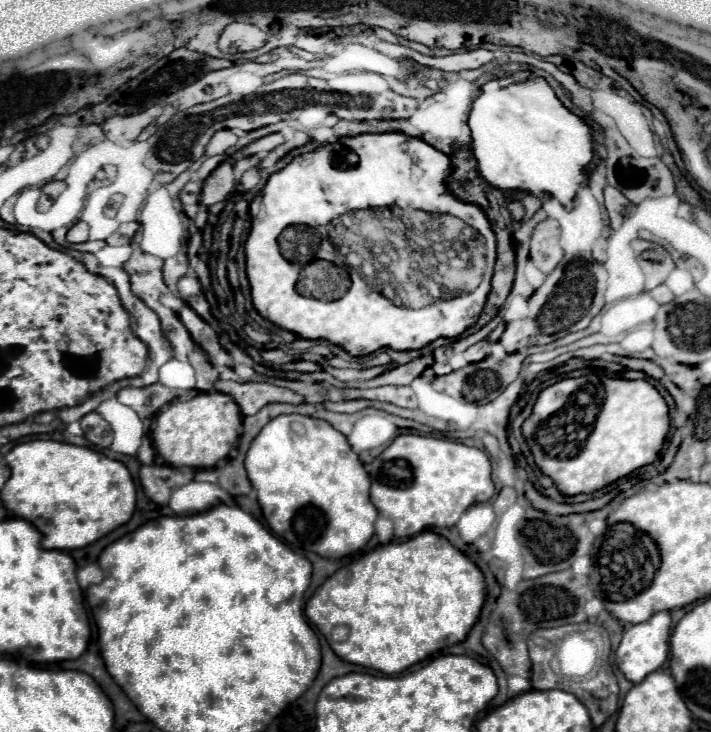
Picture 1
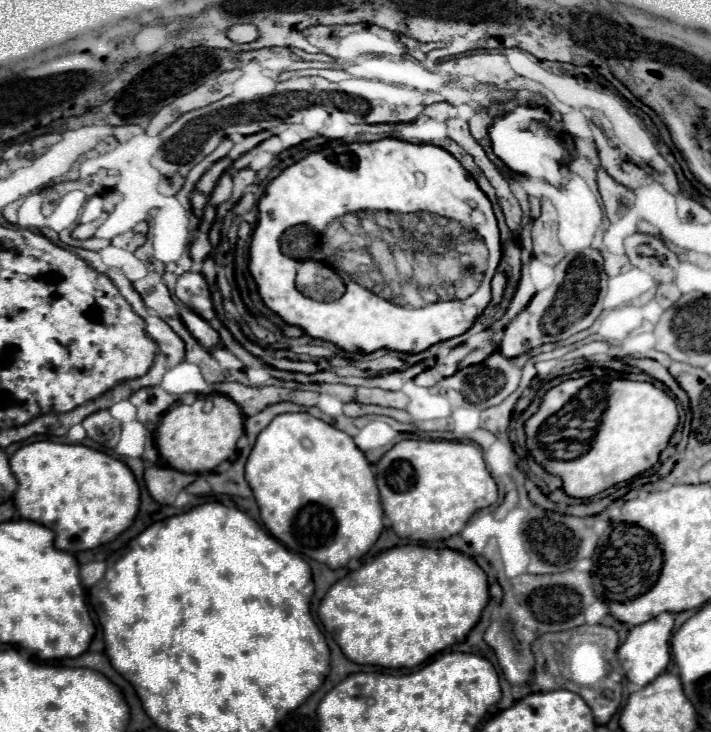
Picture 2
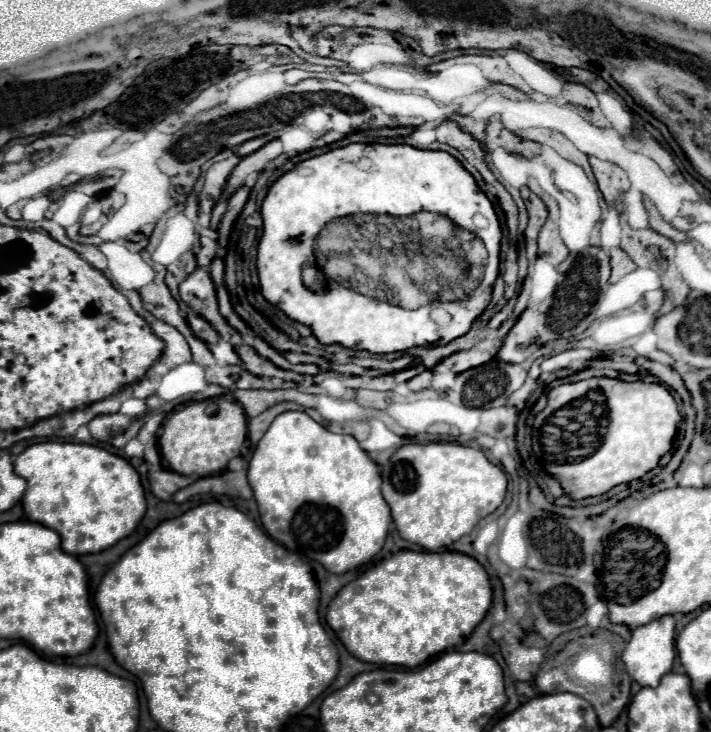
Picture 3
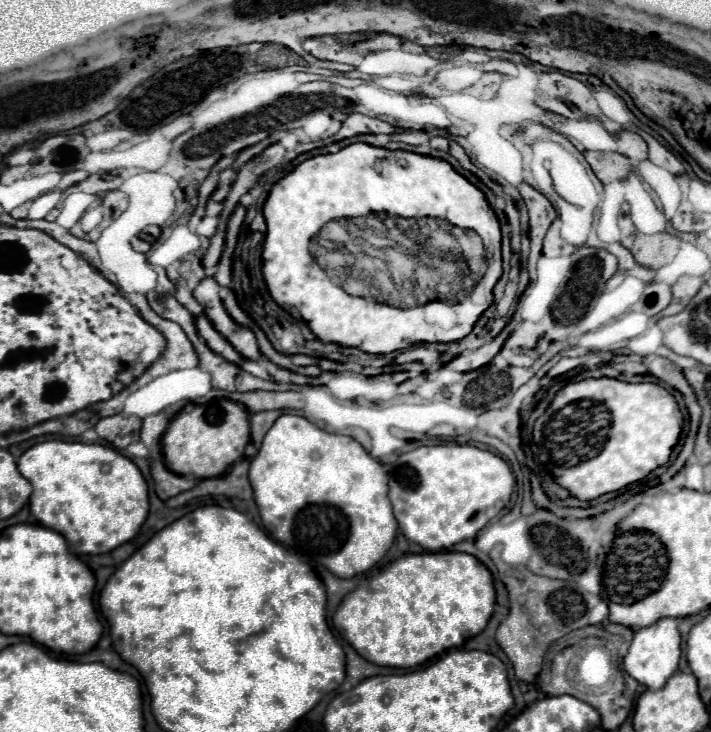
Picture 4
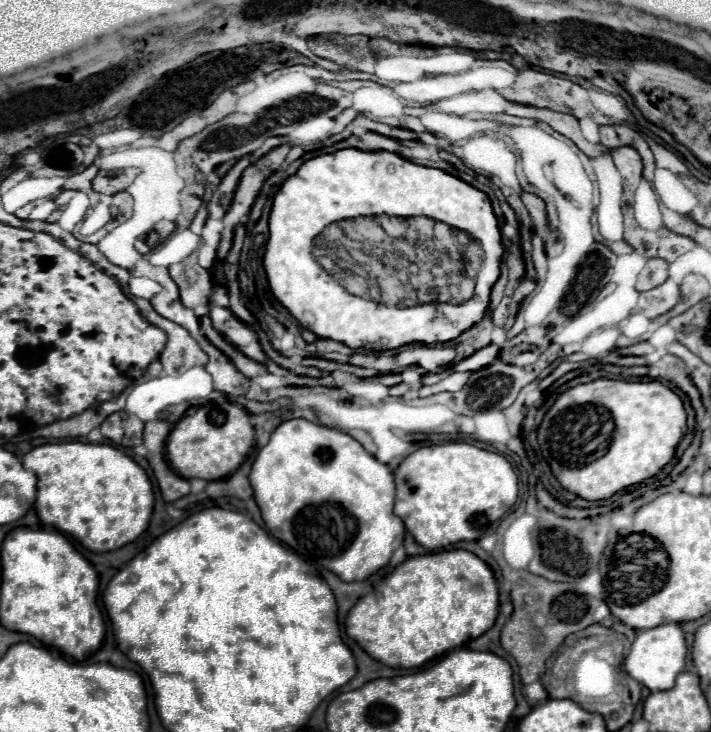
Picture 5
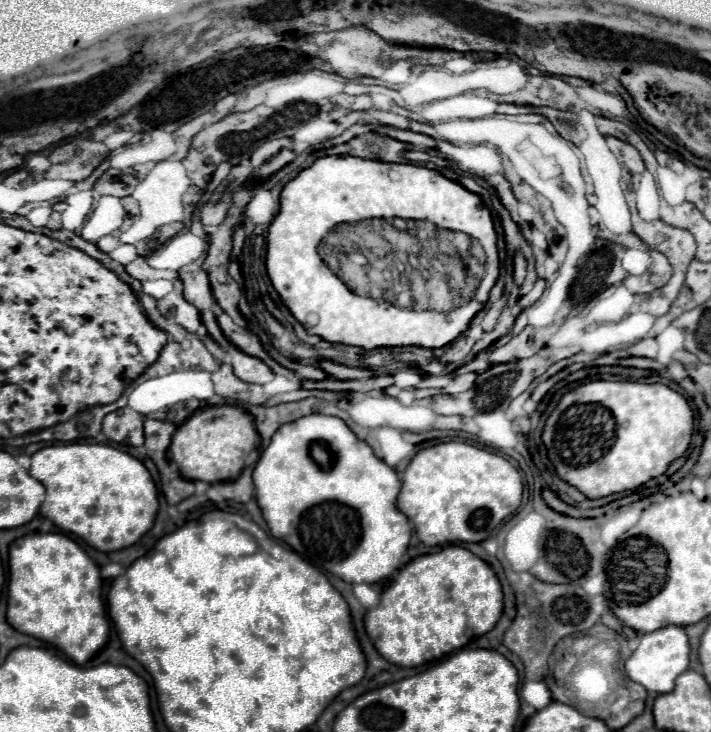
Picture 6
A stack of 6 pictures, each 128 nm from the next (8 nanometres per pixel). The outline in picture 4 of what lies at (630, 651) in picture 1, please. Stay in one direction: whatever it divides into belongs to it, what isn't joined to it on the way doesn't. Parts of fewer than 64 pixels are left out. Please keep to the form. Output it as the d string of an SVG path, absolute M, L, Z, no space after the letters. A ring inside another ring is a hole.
M660 618L656 624L638 628L634 632L632 644L628 648L628 654L624 656L624 670L636 678L640 684L648 688L662 688L666 680L678 670L678 660L680 660L680 632L678 632L678 622L674 618Z

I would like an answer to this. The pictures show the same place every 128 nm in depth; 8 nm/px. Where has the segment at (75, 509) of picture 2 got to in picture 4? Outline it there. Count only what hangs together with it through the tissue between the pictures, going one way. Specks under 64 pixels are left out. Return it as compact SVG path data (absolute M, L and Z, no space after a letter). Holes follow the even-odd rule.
M48 440L28 448L18 458L18 470L32 484L32 516L62 534L74 554L106 554L118 548L138 534L148 516L146 482L138 466L114 448Z

